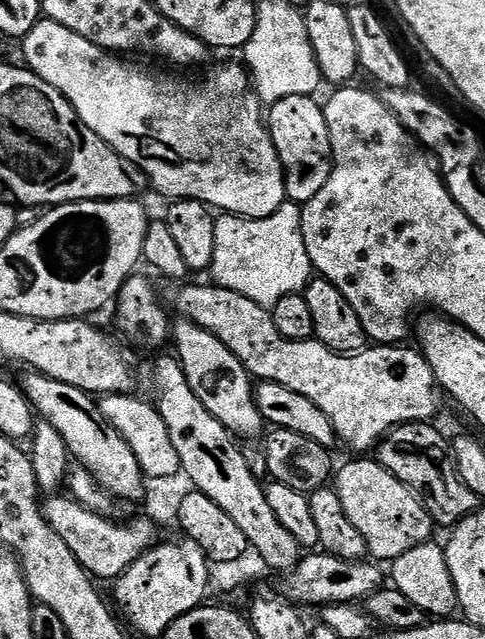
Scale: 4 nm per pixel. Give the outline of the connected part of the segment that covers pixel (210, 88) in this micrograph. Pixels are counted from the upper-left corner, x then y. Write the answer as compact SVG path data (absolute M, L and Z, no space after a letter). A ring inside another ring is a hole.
M42 17L41 21L35 24L35 28L31 28L31 32L25 35L20 46L22 52L25 53L24 65L43 80L47 80L47 84L54 86L73 105L75 112L81 118L81 122L87 124L87 128L91 128L91 132L95 132L119 157L125 159L134 171L140 172L142 170L146 180L159 193L166 194L169 200L193 199L204 202L207 207L214 211L236 214L239 218L266 218L275 213L287 201L285 196L285 169L279 160L279 152L275 148L275 144L269 141L269 127L263 117L263 103L257 98L251 85L251 75L244 65L217 66L214 70L206 69L204 71L206 74L202 78L176 78L173 74L152 74L149 70L140 70L139 67L132 66L129 63L132 61L126 60L124 57L91 44L91 40L83 40L83 36L71 32L71 28L63 28L63 24L53 22L47 17ZM257 138L265 145L259 147L258 150ZM256 154L265 158L265 162L253 162L253 157Z

